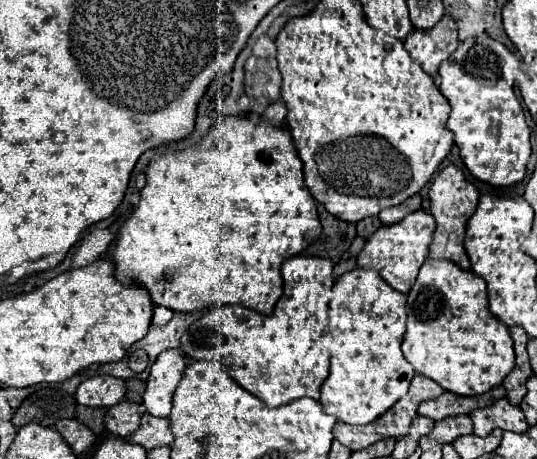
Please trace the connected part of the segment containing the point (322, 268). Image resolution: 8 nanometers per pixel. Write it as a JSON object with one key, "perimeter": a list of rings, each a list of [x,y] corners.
{"perimeter":[[[296,255],[286,259],[281,265],[283,294],[274,307],[272,315],[260,315],[258,311],[248,311],[242,305],[222,305],[208,311],[204,317],[192,323],[180,339],[180,349],[190,359],[216,359],[228,367],[230,377],[250,391],[254,397],[262,399],[268,407],[288,405],[300,397],[320,399],[320,387],[328,377],[330,365],[330,331],[328,331],[328,301],[332,293],[332,261],[320,257]]]}

